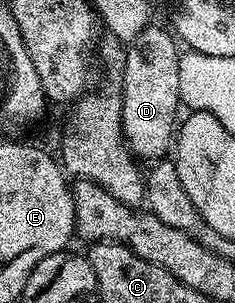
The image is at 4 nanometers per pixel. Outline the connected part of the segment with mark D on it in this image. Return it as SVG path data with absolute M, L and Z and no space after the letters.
M149 25L135 37L132 46L125 52L125 69L119 79L121 133L130 152L141 161L164 160L174 146L175 132L179 126L177 107L182 106L179 93L181 57L174 36L166 31Z

